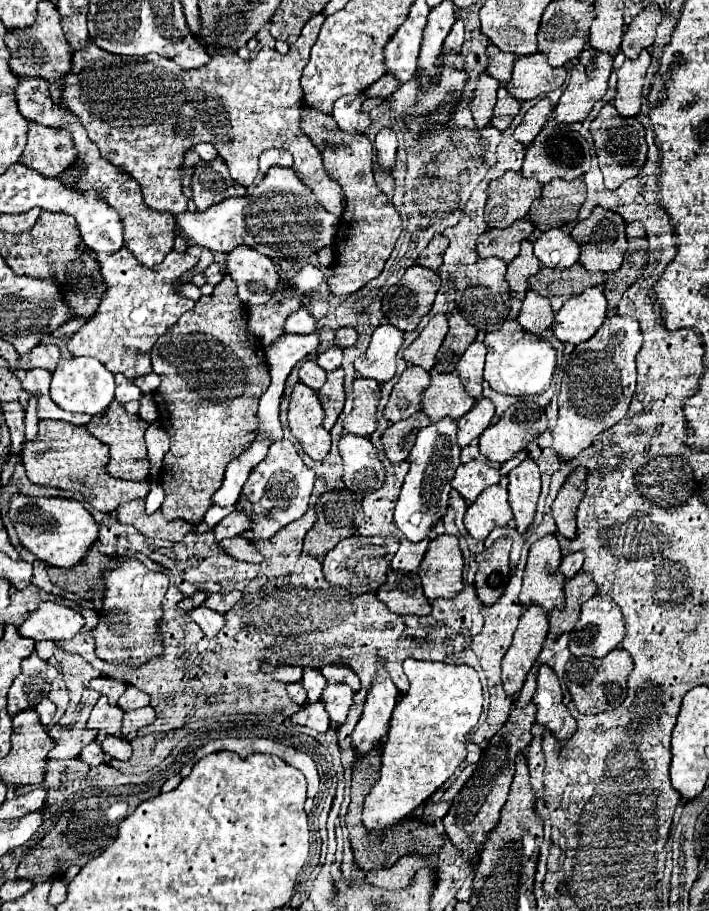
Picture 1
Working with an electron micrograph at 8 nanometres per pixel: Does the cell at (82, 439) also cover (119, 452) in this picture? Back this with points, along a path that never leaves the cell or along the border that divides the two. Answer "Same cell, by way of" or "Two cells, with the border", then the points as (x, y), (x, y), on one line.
Two cells, with the border (86, 427), (90, 434), (93, 434), (109, 448), (109, 464), (106, 468), (110, 476), (127, 481), (150, 479)

